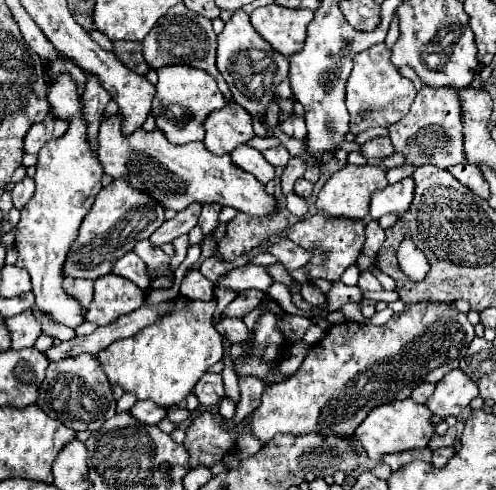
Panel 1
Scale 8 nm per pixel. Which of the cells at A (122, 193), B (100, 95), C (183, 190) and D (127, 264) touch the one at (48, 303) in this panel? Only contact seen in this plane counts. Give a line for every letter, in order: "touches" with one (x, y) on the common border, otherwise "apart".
A: touches (78, 230)
B: touches (86, 127)
C: touches (99, 163)
D: apart

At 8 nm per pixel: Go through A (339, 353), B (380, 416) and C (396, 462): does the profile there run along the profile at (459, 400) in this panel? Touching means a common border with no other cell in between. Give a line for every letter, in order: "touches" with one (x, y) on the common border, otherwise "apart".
A: touches (445, 375)
B: touches (428, 409)
C: apart

